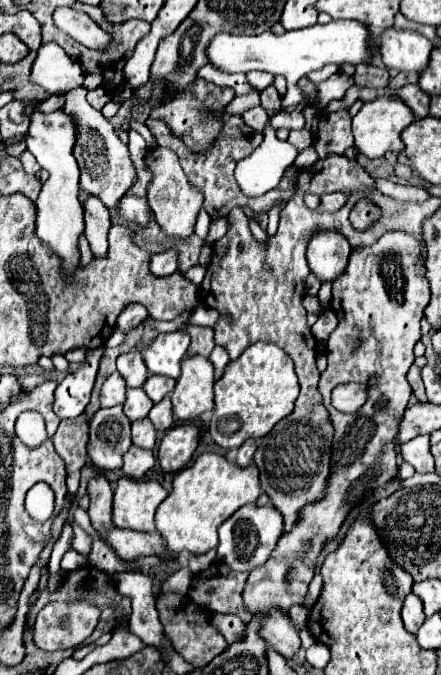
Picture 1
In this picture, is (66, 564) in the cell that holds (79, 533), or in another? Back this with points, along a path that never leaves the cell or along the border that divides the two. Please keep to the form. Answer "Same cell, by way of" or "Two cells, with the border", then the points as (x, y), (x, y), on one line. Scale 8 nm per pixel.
Two cells, with the border (72, 549), (74, 549), (84, 557), (88, 558)

